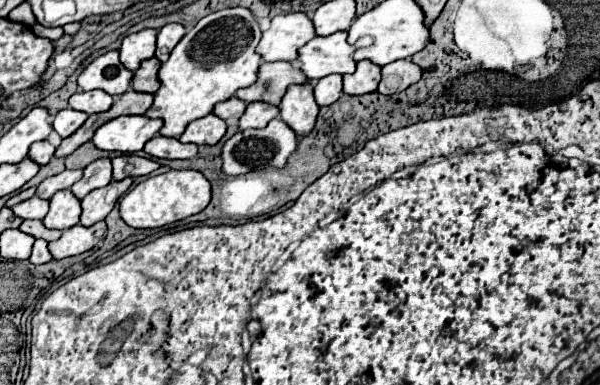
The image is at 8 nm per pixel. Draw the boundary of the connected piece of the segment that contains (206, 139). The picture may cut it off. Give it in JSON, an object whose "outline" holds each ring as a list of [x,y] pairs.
{"outline":[[[209,113],[189,123],[189,127],[183,131],[179,141],[195,143],[195,145],[215,145],[225,135],[225,131],[227,131],[227,123],[221,117]]]}

